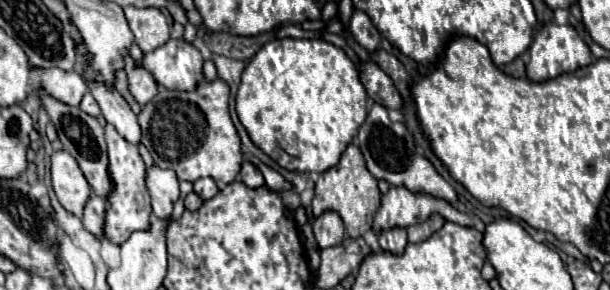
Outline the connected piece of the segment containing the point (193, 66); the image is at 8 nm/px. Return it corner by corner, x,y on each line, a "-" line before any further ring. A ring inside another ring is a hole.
168,40
154,52
144,54
142,66
156,78
158,84
170,90
192,92
200,80
204,58
198,48
186,40

